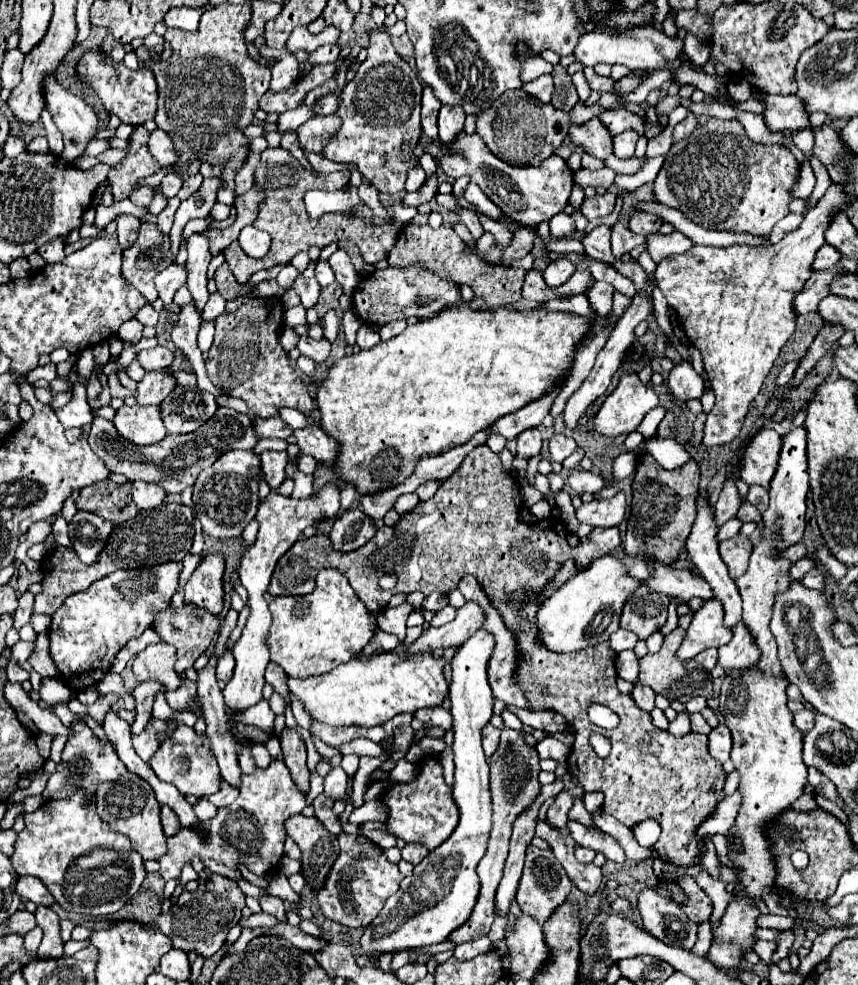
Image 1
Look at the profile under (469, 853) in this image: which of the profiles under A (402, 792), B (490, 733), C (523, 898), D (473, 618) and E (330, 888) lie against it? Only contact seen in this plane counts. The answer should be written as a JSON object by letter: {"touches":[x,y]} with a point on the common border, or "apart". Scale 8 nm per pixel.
{"A":{"touches":[456,824]},"B":{"touches":[481,741]},"C":"apart","D":{"touches":[469,637]},"E":{"touches":[385,903]}}

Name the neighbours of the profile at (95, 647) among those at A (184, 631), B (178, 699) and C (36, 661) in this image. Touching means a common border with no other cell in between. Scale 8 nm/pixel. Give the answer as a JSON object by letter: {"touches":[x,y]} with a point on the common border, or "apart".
{"A":{"touches":[157,613]},"B":"apart","C":{"touches":[50,655]}}

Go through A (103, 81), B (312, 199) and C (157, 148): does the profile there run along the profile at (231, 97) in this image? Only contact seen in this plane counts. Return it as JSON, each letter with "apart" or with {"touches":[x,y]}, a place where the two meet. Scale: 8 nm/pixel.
{"A":{"touches":[156,87]},"B":"apart","C":{"touches":[173,146]}}

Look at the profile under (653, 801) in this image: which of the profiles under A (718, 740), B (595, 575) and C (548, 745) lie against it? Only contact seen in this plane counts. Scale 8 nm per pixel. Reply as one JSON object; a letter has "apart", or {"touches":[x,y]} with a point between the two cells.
{"A":{"touches":[709,752]},"B":{"touches":[551,649]},"C":{"touches":[567,756]}}

